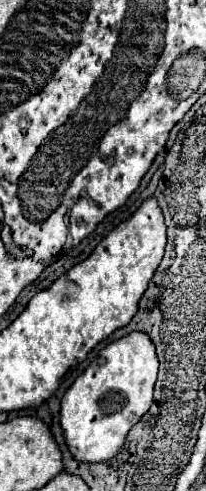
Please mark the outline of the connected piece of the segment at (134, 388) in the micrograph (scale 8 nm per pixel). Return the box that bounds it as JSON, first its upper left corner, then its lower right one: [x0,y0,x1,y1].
[59,331,159,463]

